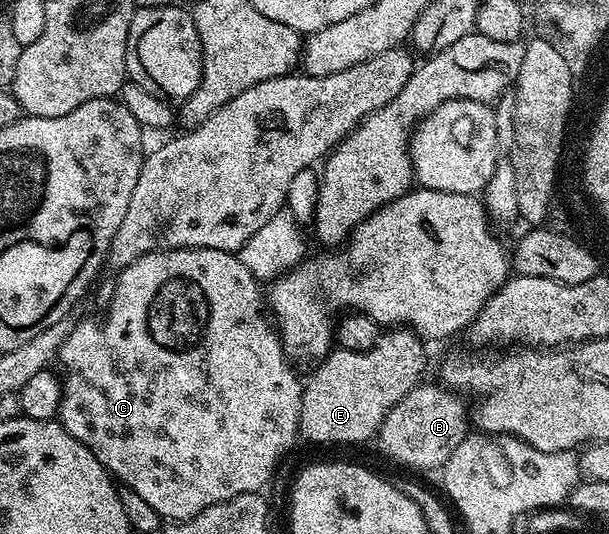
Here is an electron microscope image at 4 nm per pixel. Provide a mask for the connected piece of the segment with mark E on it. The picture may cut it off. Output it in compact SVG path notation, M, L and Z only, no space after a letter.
M401 325L386 329L378 336L378 344L367 351L331 350L330 356L320 366L309 372L300 401L298 429L301 438L314 443L366 443L375 438L381 423L393 407L415 386L423 382L426 371L426 351L423 340L415 331Z

